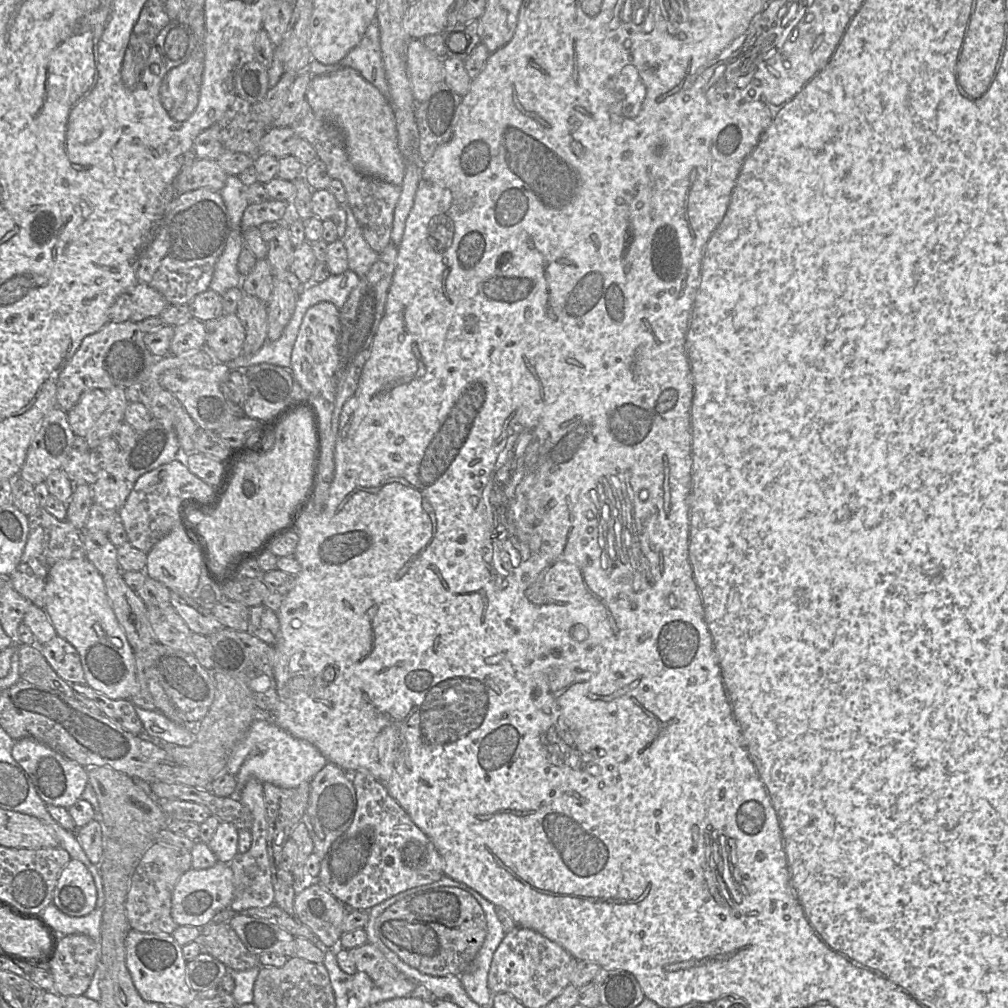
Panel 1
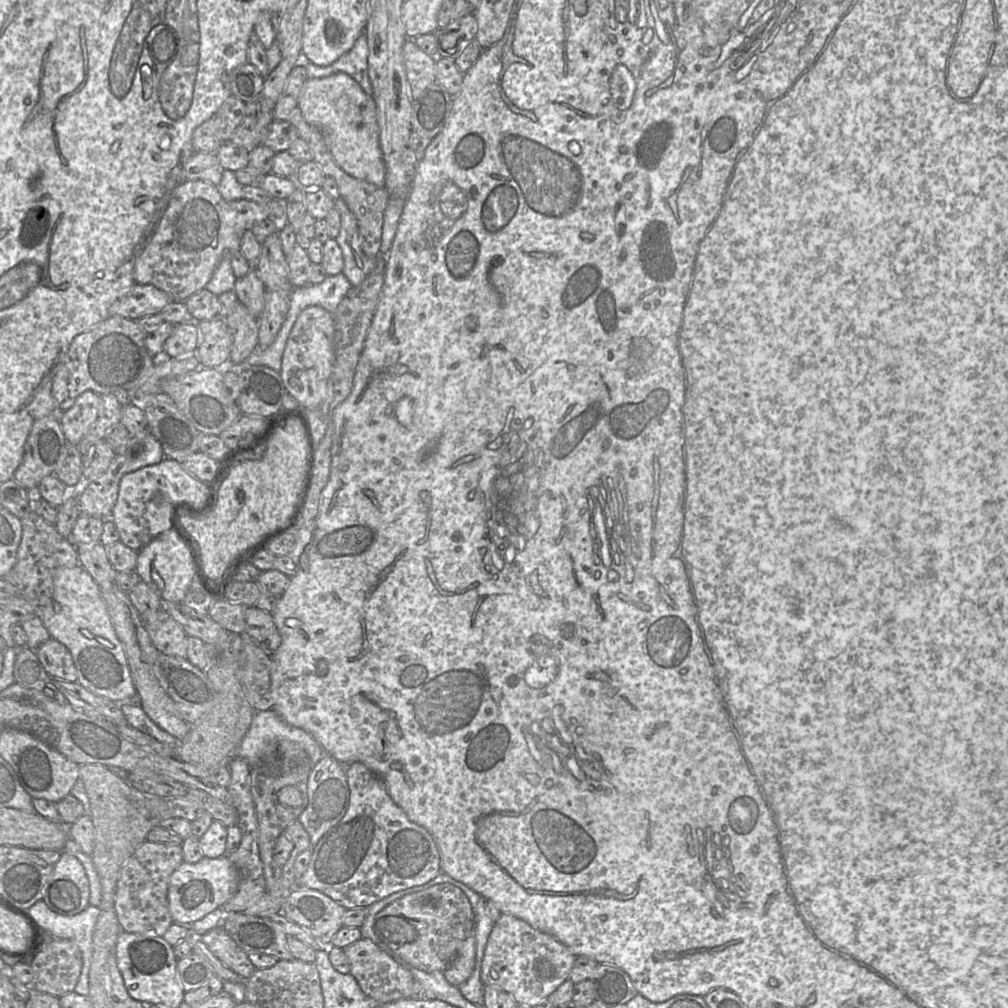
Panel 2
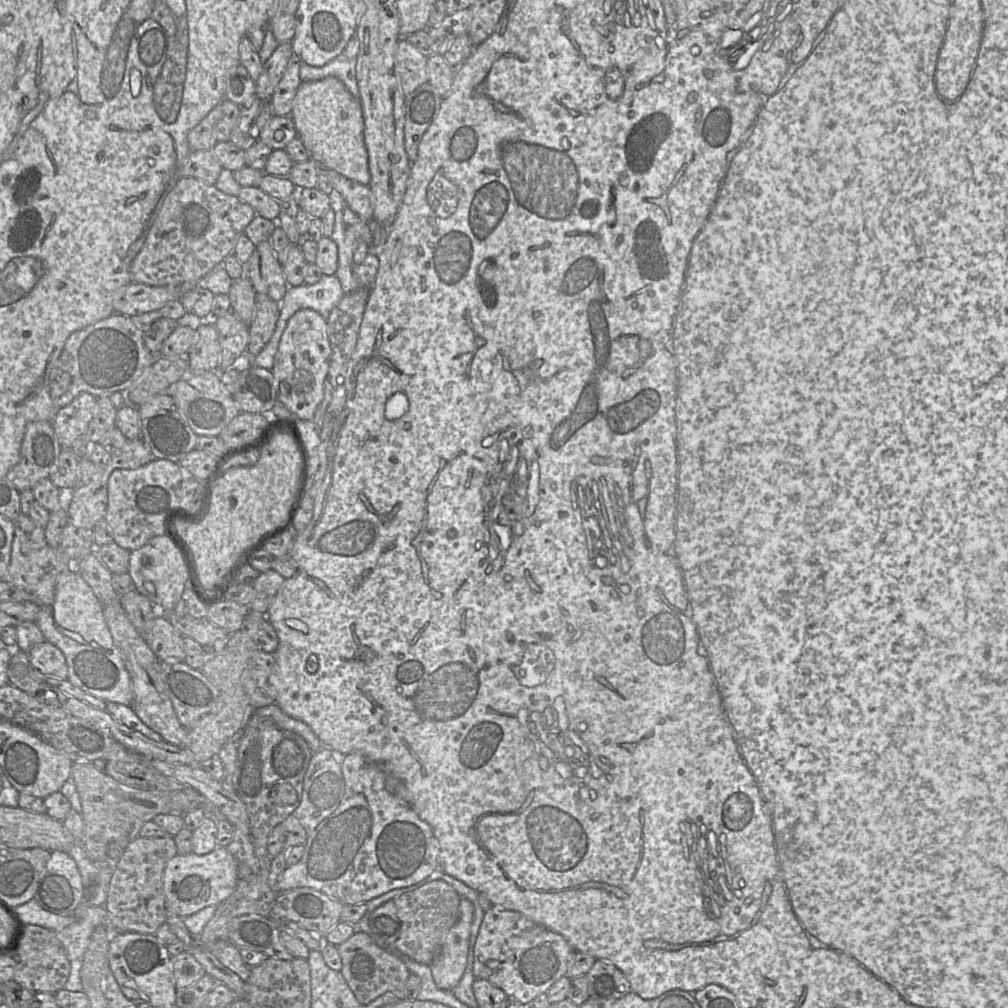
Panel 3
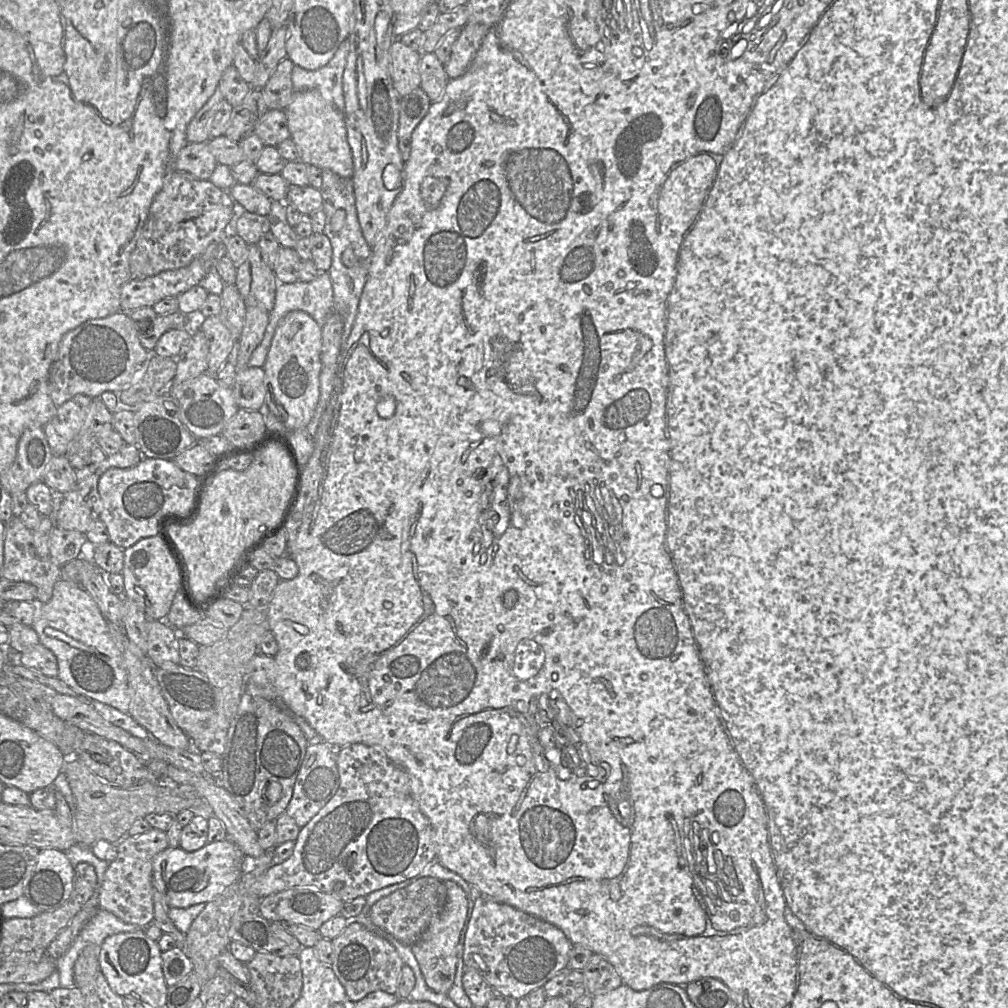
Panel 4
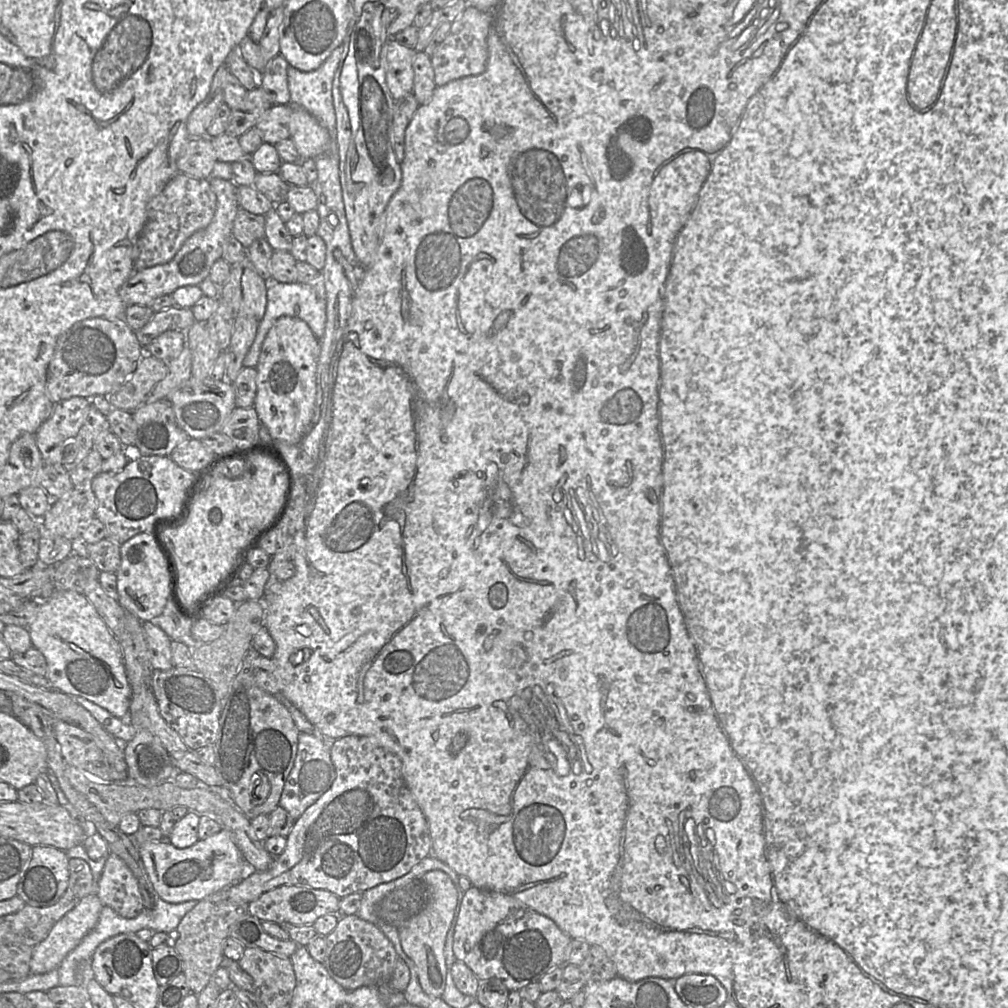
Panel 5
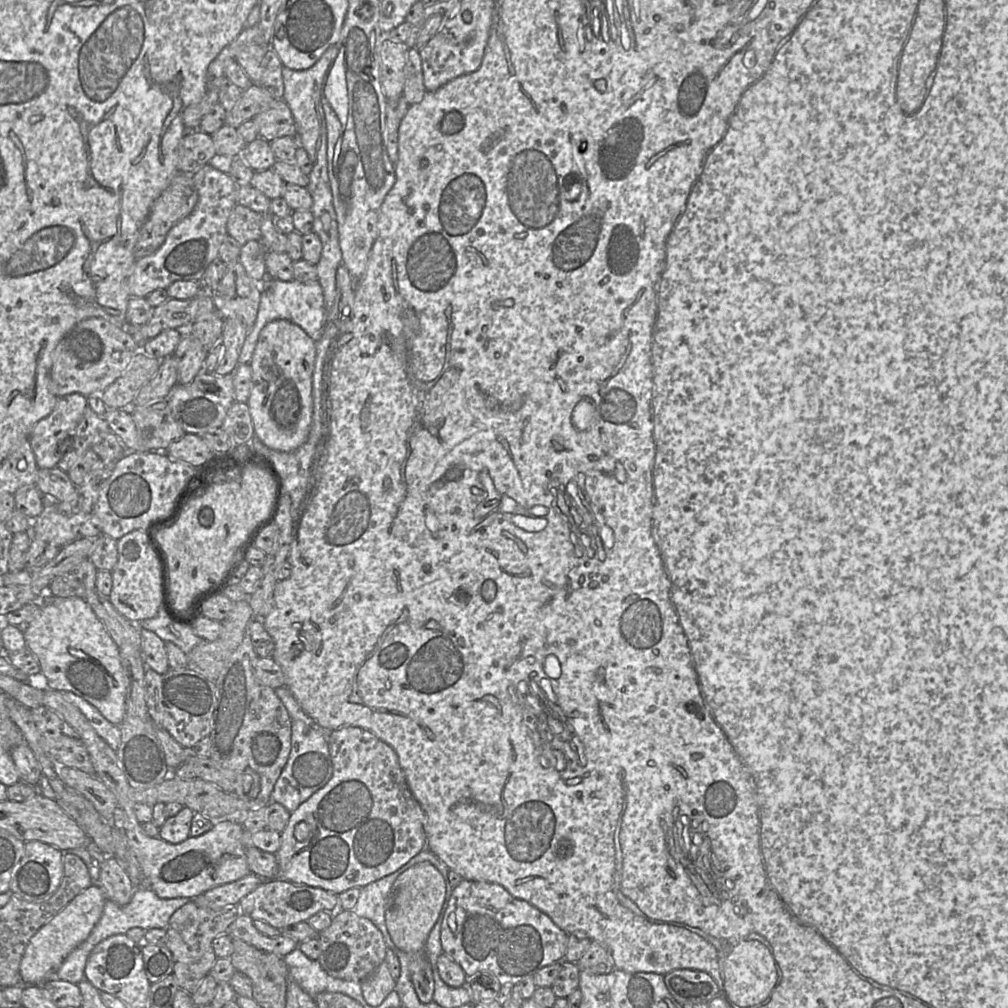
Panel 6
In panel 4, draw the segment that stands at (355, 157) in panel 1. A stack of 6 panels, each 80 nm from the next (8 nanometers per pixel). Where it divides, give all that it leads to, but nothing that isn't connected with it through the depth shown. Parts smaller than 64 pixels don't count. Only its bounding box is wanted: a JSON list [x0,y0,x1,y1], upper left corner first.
[284,90,354,179]

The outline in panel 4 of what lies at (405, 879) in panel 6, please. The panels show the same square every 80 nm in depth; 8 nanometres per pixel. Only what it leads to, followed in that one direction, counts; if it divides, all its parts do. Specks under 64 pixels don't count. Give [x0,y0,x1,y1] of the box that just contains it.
[410,881,473,994]

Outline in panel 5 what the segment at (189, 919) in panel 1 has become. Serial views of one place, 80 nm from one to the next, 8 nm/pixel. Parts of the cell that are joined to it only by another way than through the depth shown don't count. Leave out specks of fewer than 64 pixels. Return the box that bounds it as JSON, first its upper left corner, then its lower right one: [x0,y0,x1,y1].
[138,828,248,903]

